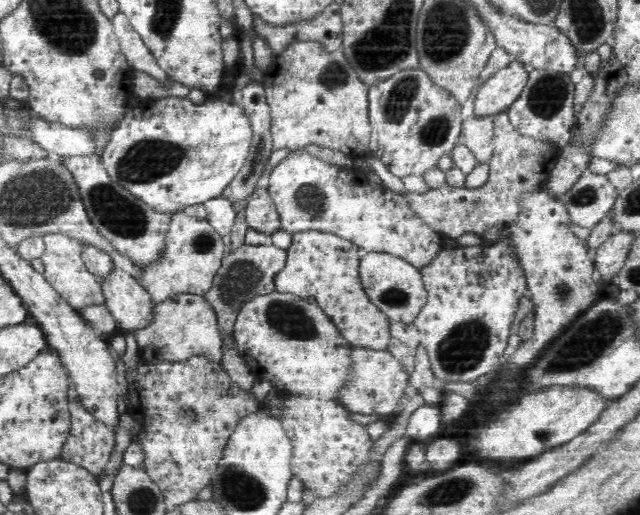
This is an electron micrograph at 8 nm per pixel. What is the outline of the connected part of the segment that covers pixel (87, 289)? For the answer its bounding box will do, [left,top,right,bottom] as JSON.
[40,233,105,311]

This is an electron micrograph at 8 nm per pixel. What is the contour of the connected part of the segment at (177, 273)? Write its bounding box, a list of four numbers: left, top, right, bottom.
[138,210,224,303]

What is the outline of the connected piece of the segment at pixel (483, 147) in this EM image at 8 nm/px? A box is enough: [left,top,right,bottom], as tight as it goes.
[462,115,494,163]

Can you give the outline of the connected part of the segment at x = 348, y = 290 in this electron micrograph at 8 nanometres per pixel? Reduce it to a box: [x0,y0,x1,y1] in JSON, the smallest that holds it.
[274,230,391,349]

